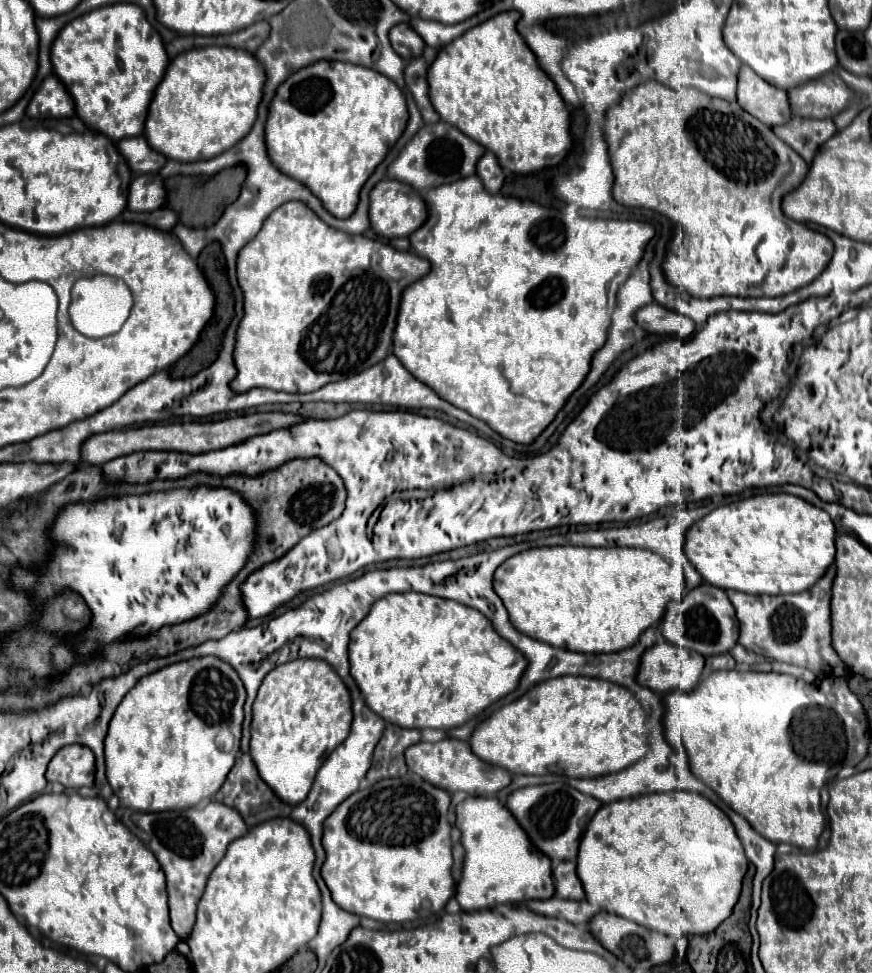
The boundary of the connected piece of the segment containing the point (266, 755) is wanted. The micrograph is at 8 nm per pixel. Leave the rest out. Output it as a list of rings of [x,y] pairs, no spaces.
[[[298,658],[266,674],[252,710],[250,756],[260,776],[264,776],[264,782],[274,788],[284,802],[298,804],[308,796],[324,758],[350,732],[350,690],[328,662]]]

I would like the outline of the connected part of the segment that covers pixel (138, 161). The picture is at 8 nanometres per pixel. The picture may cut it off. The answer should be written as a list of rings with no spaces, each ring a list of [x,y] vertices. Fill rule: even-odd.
[[[134,136],[124,138],[118,142],[120,154],[128,160],[134,174],[146,174],[146,172],[158,172],[166,164],[166,156],[152,150],[146,142],[146,136]]]

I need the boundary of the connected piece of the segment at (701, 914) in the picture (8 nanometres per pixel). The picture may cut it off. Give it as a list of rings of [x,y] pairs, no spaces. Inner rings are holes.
[[[670,790],[604,804],[592,816],[578,852],[578,876],[590,904],[674,938],[714,932],[732,914],[746,870],[748,858],[730,818],[702,794],[688,790]]]

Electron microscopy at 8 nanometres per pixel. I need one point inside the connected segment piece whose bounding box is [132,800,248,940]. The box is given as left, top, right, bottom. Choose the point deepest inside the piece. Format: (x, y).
(189, 843)

